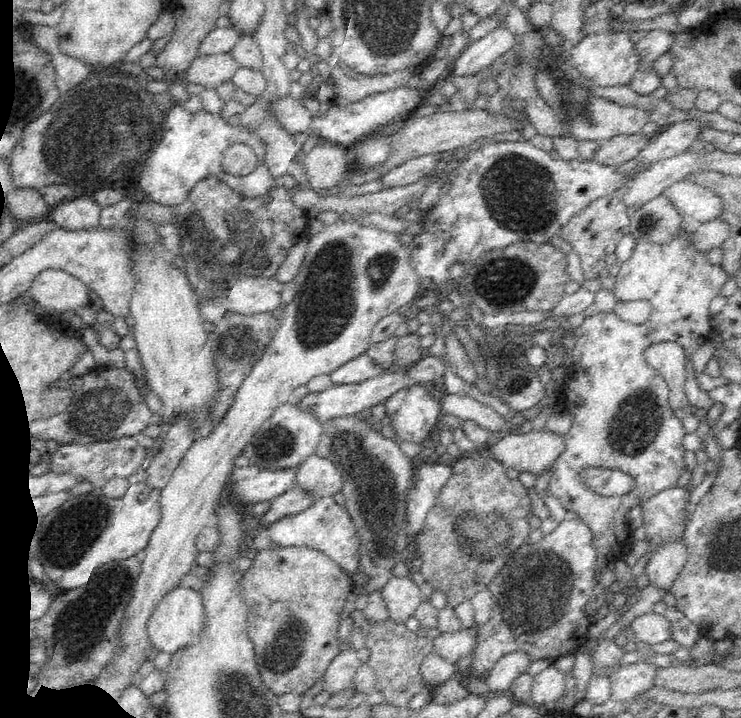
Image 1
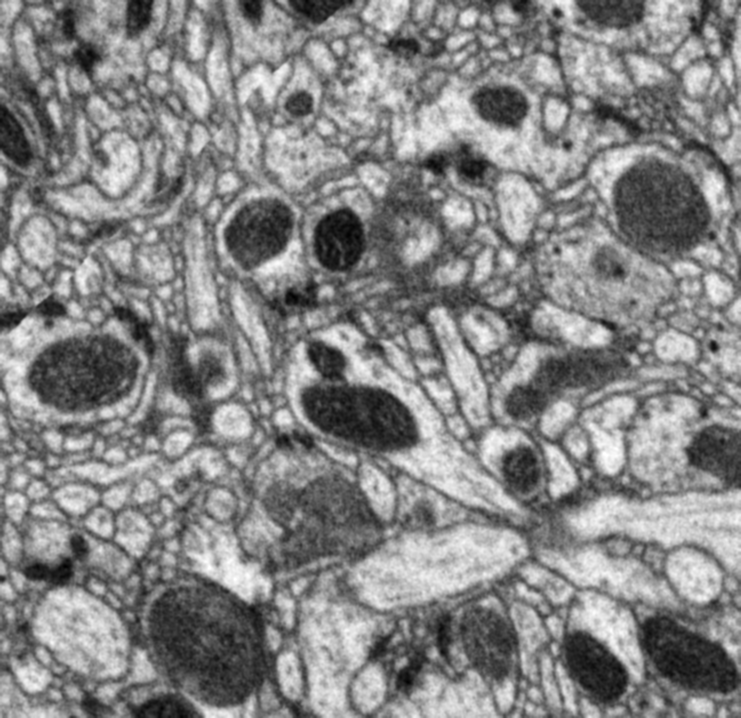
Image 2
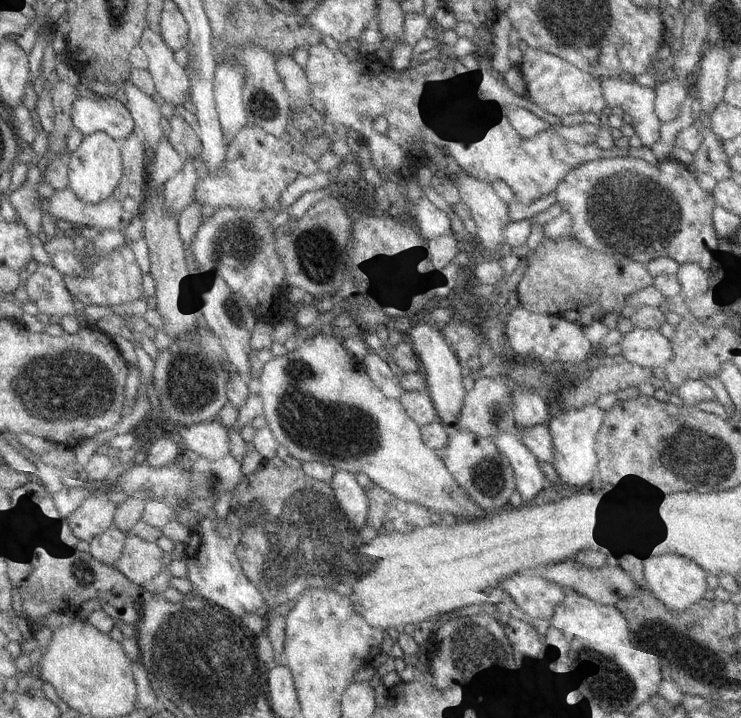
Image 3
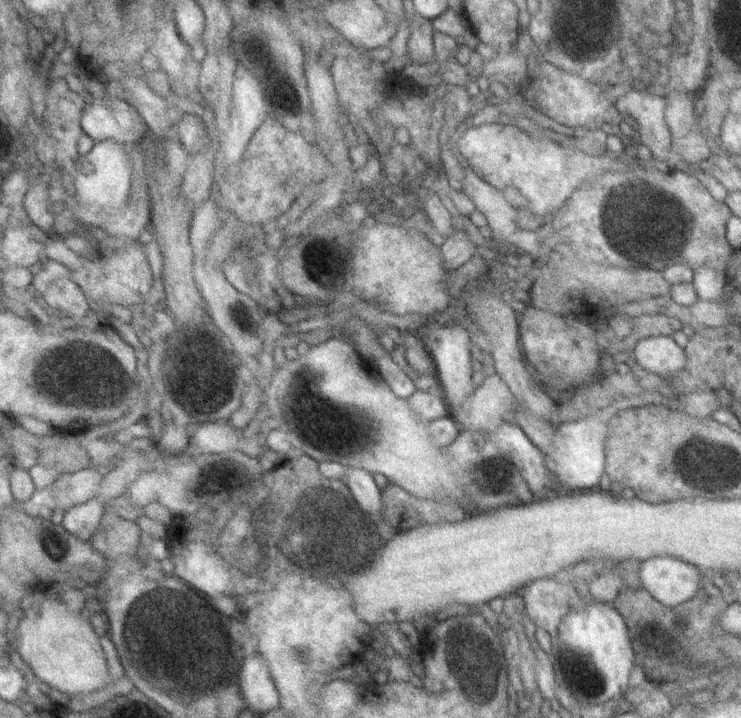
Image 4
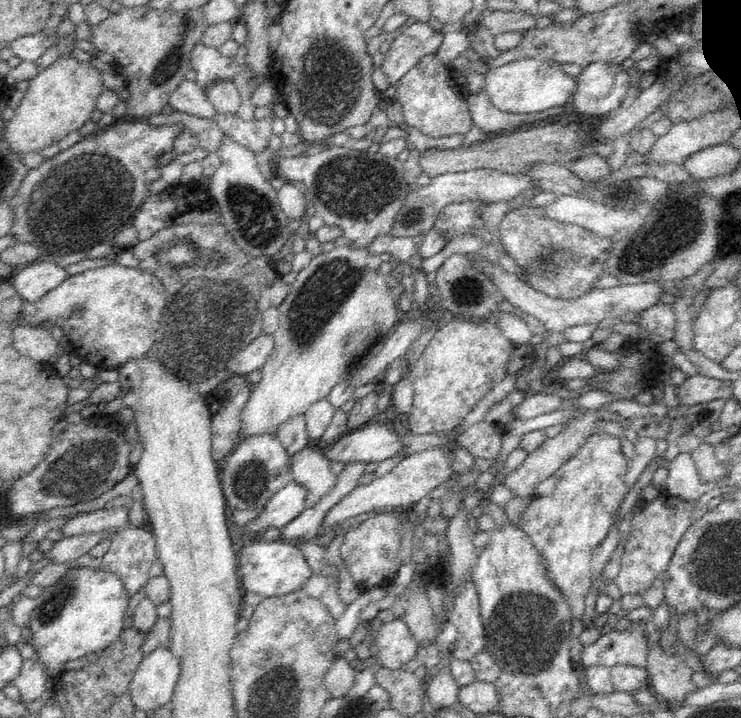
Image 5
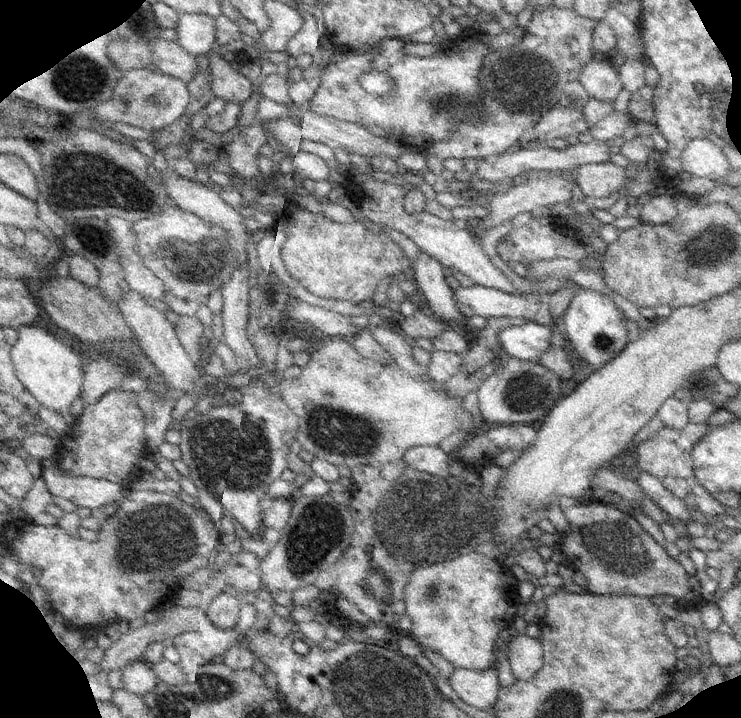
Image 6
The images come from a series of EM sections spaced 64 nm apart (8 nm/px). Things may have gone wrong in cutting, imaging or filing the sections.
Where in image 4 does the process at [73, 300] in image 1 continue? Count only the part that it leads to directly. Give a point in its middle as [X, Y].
[340, 697]

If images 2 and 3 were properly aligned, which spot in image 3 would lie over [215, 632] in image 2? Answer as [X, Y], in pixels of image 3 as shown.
[214, 653]

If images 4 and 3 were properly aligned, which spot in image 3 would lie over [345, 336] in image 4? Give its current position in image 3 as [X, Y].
[334, 332]

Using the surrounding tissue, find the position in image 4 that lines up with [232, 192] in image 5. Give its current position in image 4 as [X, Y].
[189, 496]

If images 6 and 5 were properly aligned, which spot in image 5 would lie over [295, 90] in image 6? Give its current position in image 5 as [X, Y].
[647, 441]

